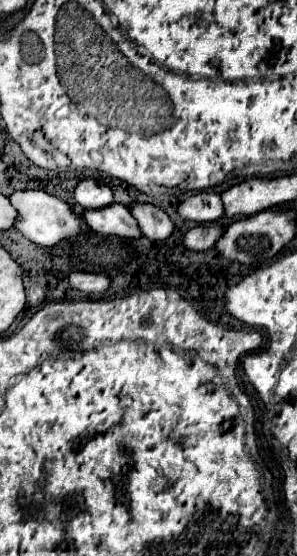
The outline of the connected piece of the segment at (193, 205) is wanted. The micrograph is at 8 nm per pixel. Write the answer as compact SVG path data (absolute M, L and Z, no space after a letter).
M198 192L178 206L178 214L192 222L214 222L224 216L224 204L214 192Z

